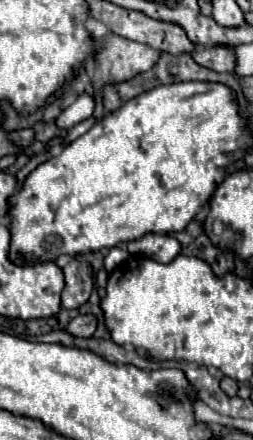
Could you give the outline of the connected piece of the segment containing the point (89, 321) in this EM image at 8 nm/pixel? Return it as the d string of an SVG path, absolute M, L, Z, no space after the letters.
M85 314L85 316L77 316L69 322L67 330L73 334L73 336L83 336L83 338L89 338L93 336L93 332L97 330L97 318L93 314Z

